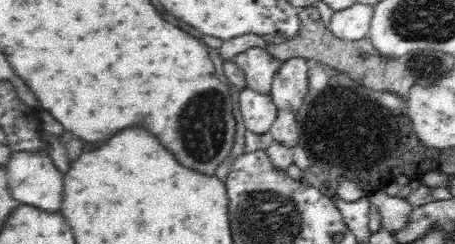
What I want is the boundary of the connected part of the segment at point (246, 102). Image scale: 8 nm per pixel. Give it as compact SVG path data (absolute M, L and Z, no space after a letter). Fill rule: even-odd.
M249 86L238 92L239 107L247 130L256 133L270 131L278 112L277 102L272 93L264 93Z

